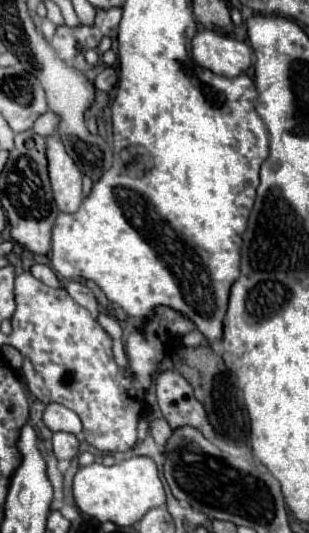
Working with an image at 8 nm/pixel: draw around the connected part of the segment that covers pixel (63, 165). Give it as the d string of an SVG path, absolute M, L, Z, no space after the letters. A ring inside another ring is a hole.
M54 136L46 138L46 158L48 158L48 174L58 210L76 212L78 206L82 204L80 170L76 168L74 160L68 156L64 144Z

